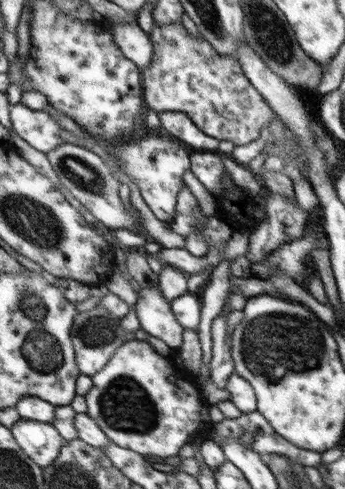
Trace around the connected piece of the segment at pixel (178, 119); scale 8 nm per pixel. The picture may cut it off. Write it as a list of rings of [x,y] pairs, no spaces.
[[[180,111],[158,112],[162,129],[166,135],[173,135],[187,143],[197,151],[217,152],[219,140],[203,133],[192,121],[191,118]]]

